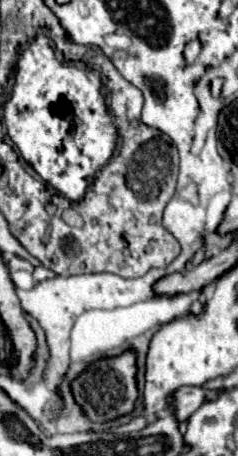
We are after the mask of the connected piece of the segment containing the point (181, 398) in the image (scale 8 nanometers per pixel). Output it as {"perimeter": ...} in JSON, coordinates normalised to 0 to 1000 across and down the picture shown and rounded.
{"perimeter":[[[769,846],[735,860],[735,890],[718,895],[744,908],[744,921],[769,925],[786,921],[861,877],[903,877],[903,868],[929,855],[878,855],[878,851],[836,851],[836,846]]]}

